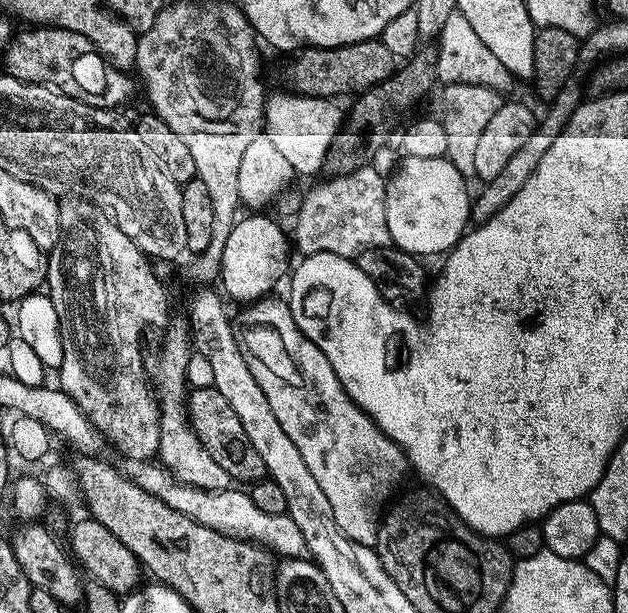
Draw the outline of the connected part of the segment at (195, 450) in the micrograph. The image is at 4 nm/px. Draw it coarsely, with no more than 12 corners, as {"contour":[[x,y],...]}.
{"contour":[[185,325],[165,331],[148,370],[158,399],[157,457],[179,482],[224,490],[232,480],[188,417]]}

